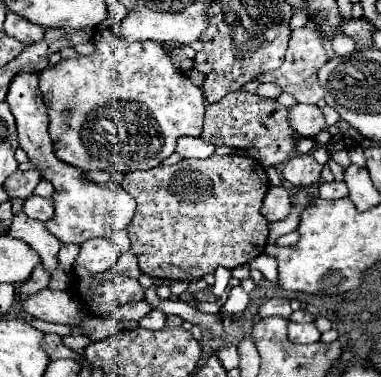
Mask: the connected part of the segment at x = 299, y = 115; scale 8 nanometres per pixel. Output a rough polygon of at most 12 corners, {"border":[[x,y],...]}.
{"border":[[296,104],[290,124],[300,136],[314,138],[326,120],[318,106]]}

